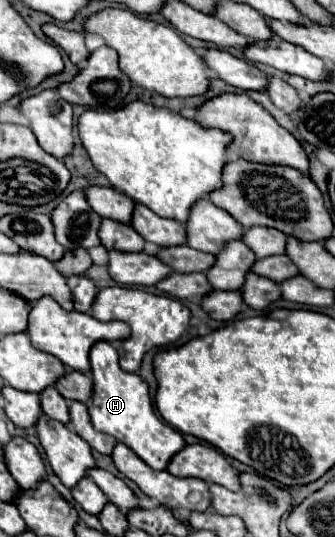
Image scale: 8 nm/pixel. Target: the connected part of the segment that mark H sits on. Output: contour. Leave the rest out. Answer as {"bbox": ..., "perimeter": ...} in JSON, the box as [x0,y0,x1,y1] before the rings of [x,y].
{"bbox":[87,340,185,470],"perimeter":[[[99,340],[91,348],[91,378],[93,378],[93,396],[91,400],[87,400],[87,410],[95,430],[105,432],[123,442],[151,468],[165,470],[171,456],[185,446],[185,440],[181,432],[161,422],[159,416],[155,414],[147,382],[143,382],[139,374],[125,372],[119,368],[117,350],[113,348],[111,342]]]}

